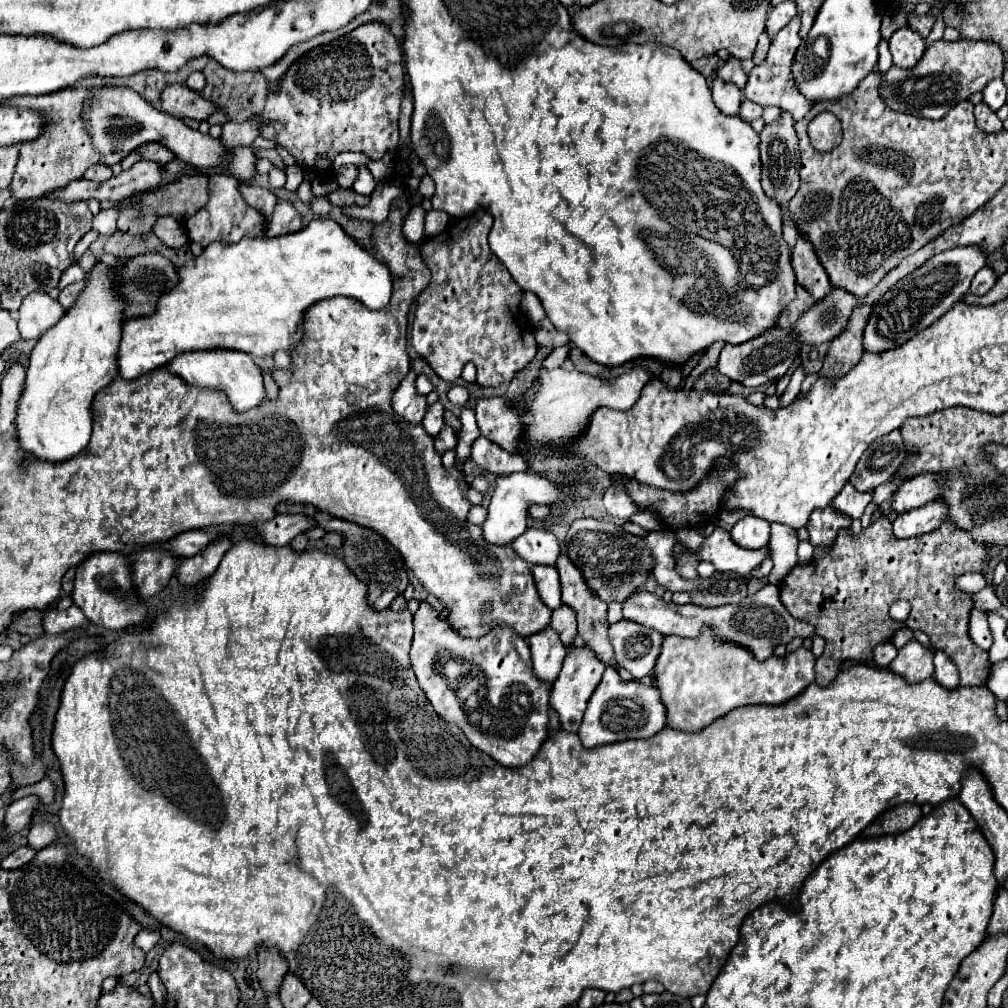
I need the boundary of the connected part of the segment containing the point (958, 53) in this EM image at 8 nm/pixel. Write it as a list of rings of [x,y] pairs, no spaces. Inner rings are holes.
[[[939,39],[925,49],[925,55],[915,67],[899,69],[893,65],[887,73],[881,73],[883,87],[879,87],[879,93],[895,111],[927,119],[941,119],[955,103],[969,99],[969,95],[981,91],[991,79],[1001,77],[1003,69],[1003,51],[993,41],[961,39],[947,43]]]

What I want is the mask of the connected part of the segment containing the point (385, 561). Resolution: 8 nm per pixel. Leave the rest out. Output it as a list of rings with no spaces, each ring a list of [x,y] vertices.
[[[317,511],[313,515],[313,521],[325,531],[337,531],[343,535],[343,563],[347,565],[347,569],[351,569],[351,573],[359,577],[359,581],[367,585],[367,605],[371,609],[375,611],[387,609],[391,601],[405,591],[405,587],[409,585],[409,575],[397,549],[387,541],[371,541],[371,539],[385,539],[385,537],[379,537],[379,533],[373,533],[373,529],[331,517],[329,513],[323,511]]]

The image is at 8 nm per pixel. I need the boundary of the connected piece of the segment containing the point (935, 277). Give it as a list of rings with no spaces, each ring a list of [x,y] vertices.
[[[955,247],[931,257],[917,271],[901,279],[893,289],[889,289],[877,307],[873,307],[869,323],[865,327],[865,351],[883,353],[887,349],[903,345],[921,329],[927,329],[943,313],[947,313],[953,303],[957,303],[971,285],[975,273],[987,263],[987,257],[977,247]]]

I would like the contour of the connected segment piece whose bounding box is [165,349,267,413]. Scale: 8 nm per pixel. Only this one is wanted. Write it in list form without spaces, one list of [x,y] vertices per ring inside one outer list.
[[[215,349],[215,351],[195,351],[195,353],[183,353],[183,357],[175,357],[169,365],[165,365],[171,373],[183,377],[189,385],[199,385],[199,387],[219,387],[227,393],[229,405],[235,411],[247,411],[255,409],[255,405],[263,403],[267,399],[265,395],[265,385],[263,385],[263,373],[255,359],[247,353],[241,351],[225,351],[225,349]]]

